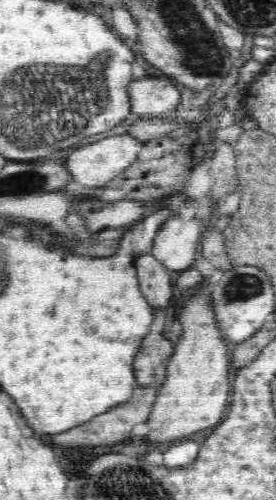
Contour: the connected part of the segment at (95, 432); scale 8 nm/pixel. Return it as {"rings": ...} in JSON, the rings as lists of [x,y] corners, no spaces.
{"rings":[[[150,384],[148,387],[136,387],[132,393],[132,397],[117,405],[112,411],[107,411],[105,414],[98,415],[96,419],[72,428],[66,433],[60,435],[52,435],[50,441],[58,447],[89,447],[97,445],[110,445],[116,444],[125,439],[131,438],[130,431],[134,429],[134,425],[144,424],[148,420],[148,412],[152,411],[153,403],[156,399],[156,391],[159,389],[160,384]]]}

